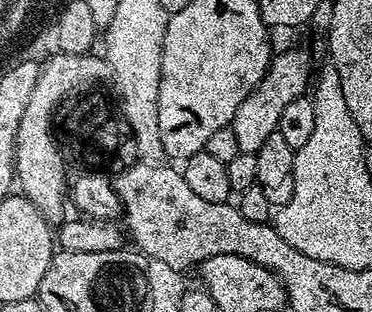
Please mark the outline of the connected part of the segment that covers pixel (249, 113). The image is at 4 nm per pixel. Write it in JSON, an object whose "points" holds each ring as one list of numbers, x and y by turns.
{"points":[[287,50,284,54,276,53,271,60,271,66,267,75,261,80,261,84,245,100,241,100,241,108,231,121,233,136,237,136,237,148,240,154,256,154,269,140,271,134,276,133,281,120,281,111,292,100,304,97,308,93,313,82,313,70,311,74,311,54,307,50]]}

